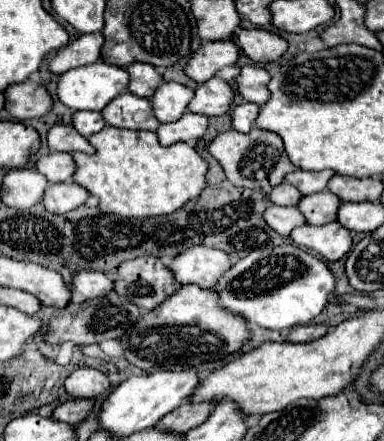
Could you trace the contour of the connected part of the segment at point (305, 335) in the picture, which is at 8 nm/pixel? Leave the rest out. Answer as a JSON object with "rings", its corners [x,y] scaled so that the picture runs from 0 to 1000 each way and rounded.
{"rings":[[[781,737],[781,741],[766,741],[766,746],[750,755],[750,773],[766,773],[766,778],[818,773],[818,769],[828,769],[833,760],[844,760],[849,751],[854,751],[854,737]]]}

